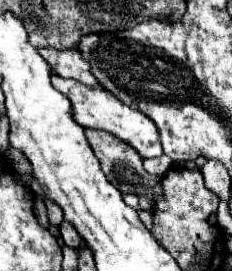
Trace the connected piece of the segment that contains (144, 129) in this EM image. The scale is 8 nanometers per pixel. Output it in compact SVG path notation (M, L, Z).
M52 72L52 84L54 84L56 90L60 90L62 94L66 94L70 98L70 102L72 102L72 116L74 116L74 120L82 128L106 130L106 132L118 136L120 140L124 140L126 144L130 144L142 158L162 156L162 146L160 146L156 124L148 116L144 116L140 110L122 104L114 94L106 92L104 88L90 88L86 84L80 84L78 80L60 78L54 72Z

